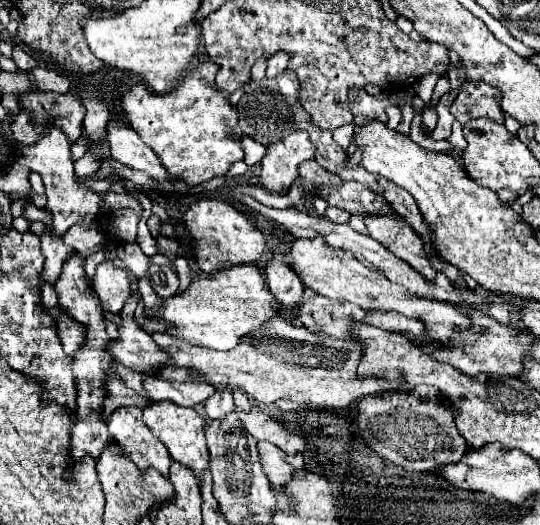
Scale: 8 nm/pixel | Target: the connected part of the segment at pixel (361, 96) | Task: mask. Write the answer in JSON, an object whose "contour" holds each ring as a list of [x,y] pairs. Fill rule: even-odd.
{"contour":[[[350,89],[350,111],[354,121],[362,121],[362,117],[378,117],[378,121],[388,121],[386,107],[394,105],[390,97],[372,97],[364,89]]]}

